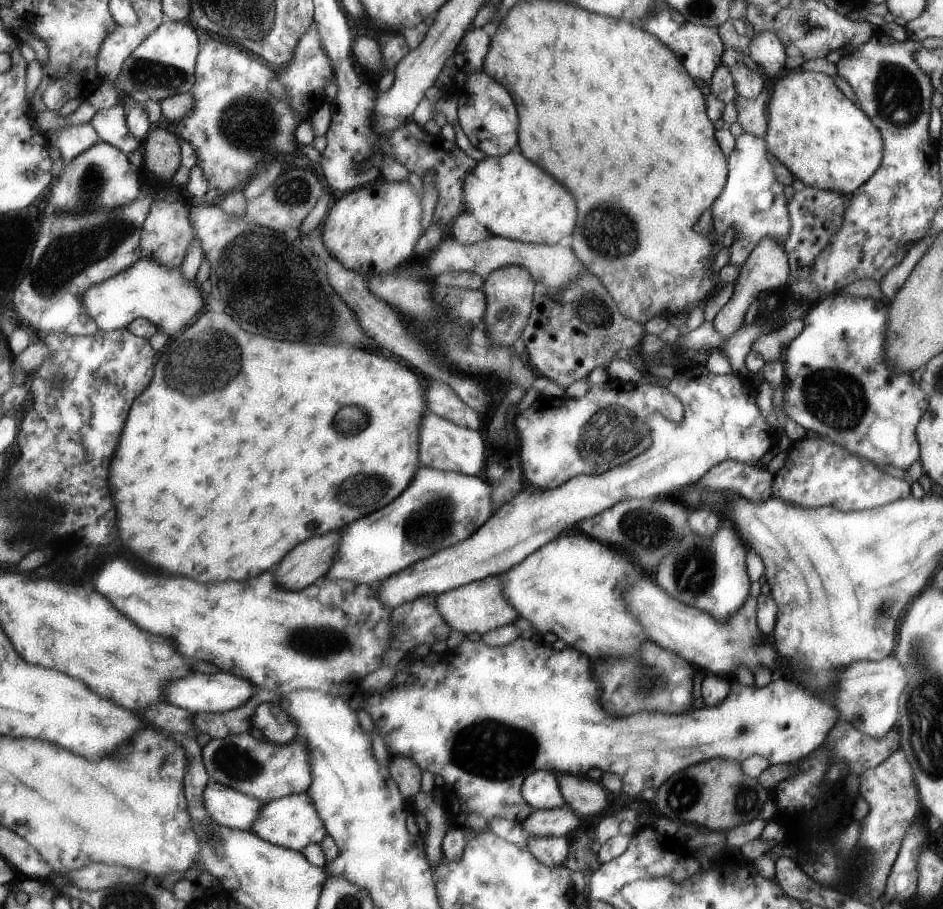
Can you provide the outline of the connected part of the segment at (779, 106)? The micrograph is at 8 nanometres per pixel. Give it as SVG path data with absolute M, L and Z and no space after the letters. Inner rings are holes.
M786 70L774 84L768 103L767 140L768 148L778 162L790 168L796 179L808 187L820 190L840 191L852 195L878 170L882 158L882 137L866 116L850 98L846 98L830 75L816 70Z

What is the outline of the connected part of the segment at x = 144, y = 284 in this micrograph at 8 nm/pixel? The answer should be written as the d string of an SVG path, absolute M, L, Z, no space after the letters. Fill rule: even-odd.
M142 256L132 268L92 287L83 302L101 329L115 331L129 327L136 319L144 317L160 331L174 336L191 325L198 318L198 310L202 312L204 306L202 292L196 288L195 280L185 279L180 268L168 268L151 257Z

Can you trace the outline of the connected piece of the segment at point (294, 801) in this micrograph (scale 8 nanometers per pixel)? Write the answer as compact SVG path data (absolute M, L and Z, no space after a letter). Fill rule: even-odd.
M306 792L288 795L265 803L251 832L272 844L301 851L309 844L321 844L322 839L327 835L327 827L319 817L318 809L311 796Z

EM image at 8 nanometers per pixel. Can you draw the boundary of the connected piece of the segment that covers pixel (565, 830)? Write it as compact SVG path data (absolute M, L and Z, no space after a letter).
M566 805L562 808L536 809L520 825L530 837L566 837L581 828L583 822Z

